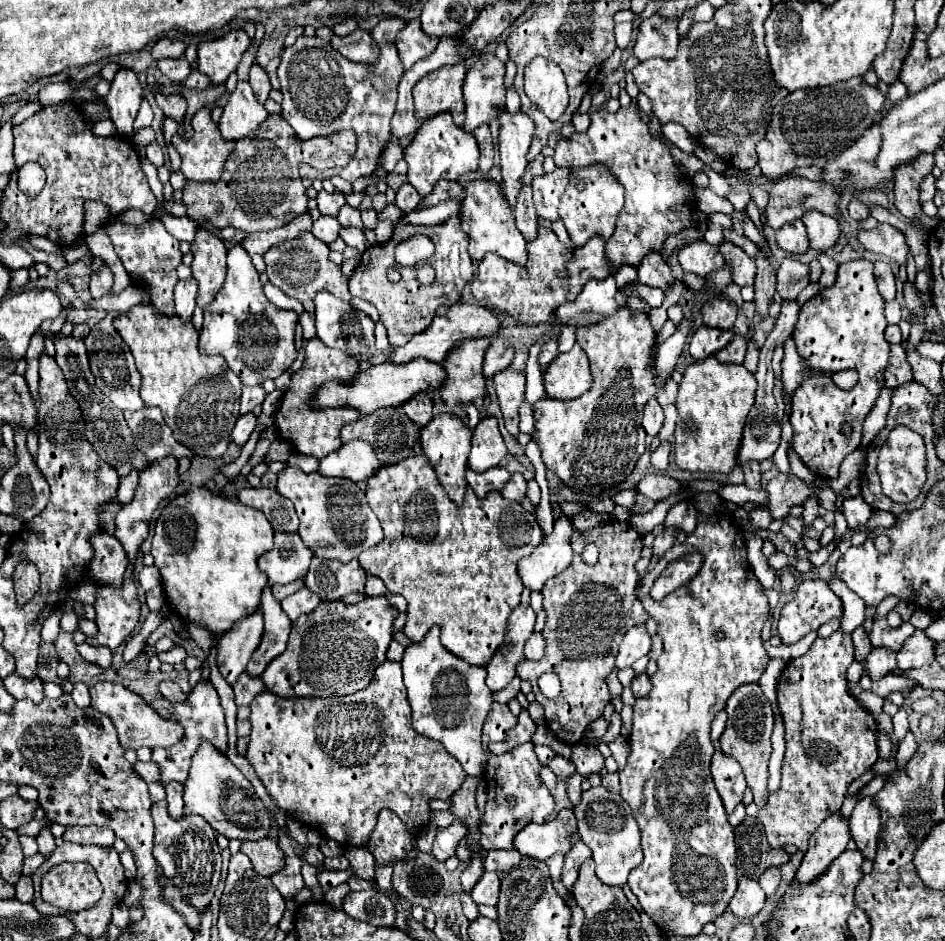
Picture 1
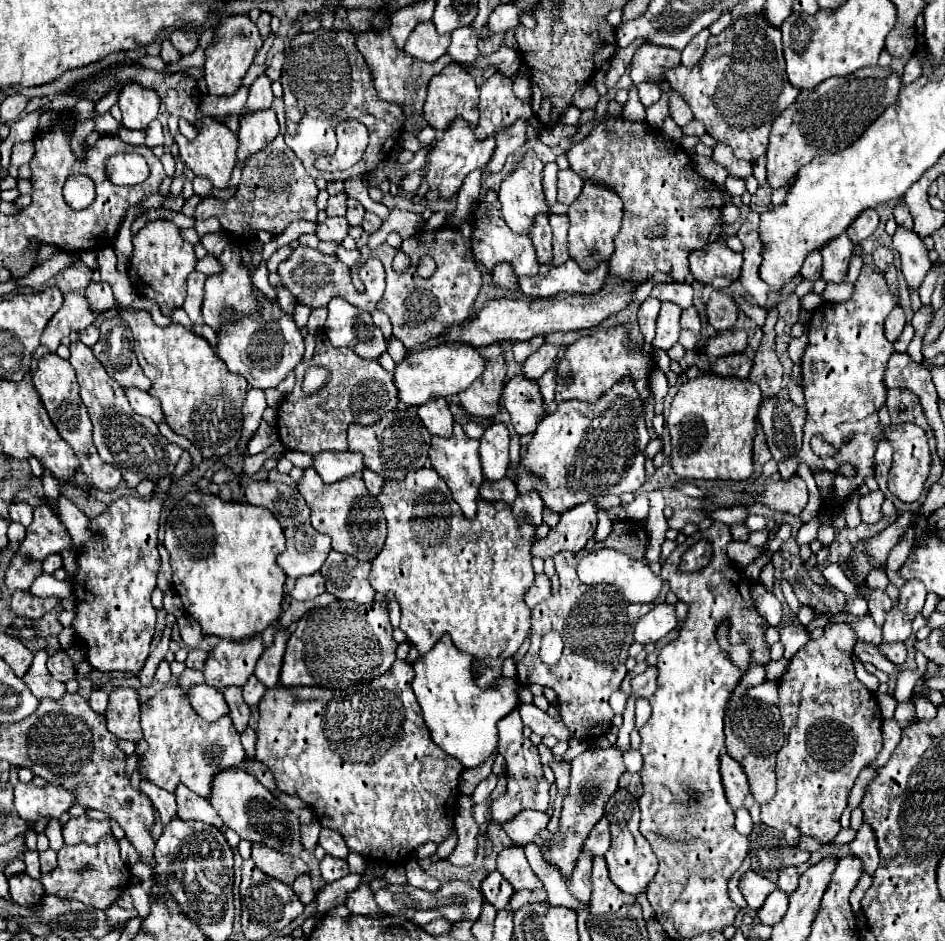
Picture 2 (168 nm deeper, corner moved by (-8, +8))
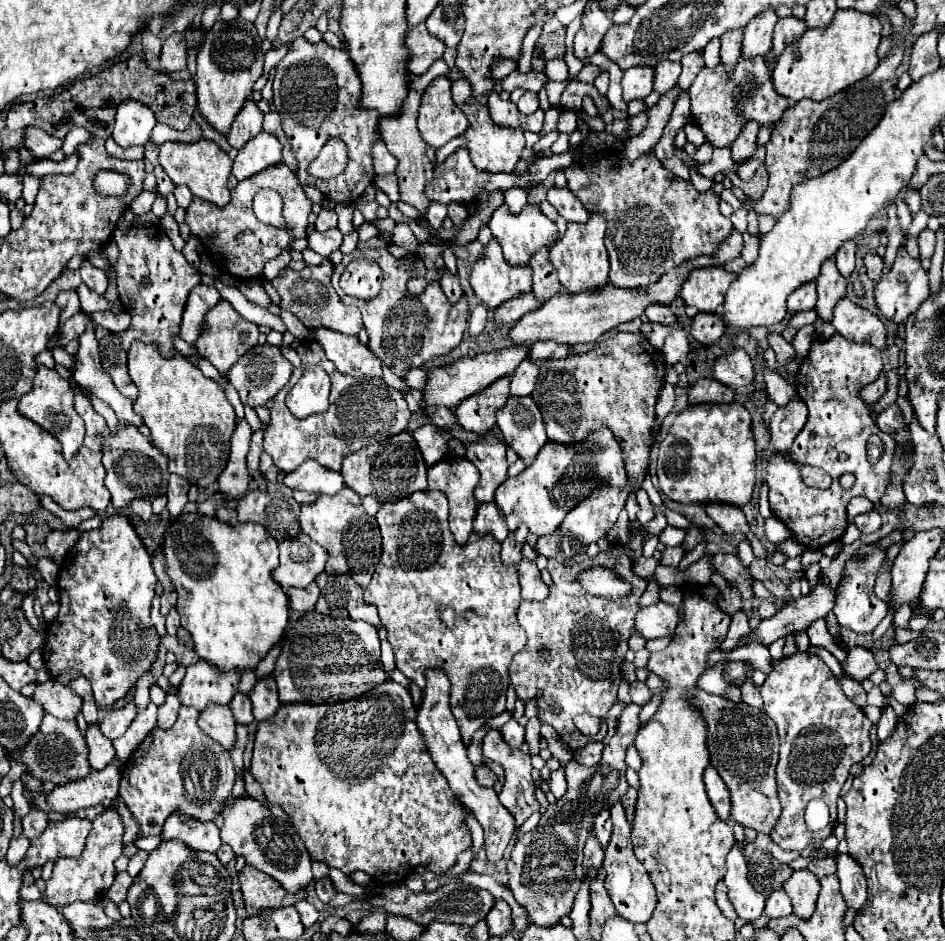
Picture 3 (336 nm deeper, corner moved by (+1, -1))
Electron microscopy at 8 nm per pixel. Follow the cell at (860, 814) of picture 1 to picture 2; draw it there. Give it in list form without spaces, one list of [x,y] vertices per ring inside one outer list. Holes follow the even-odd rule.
[[[866,823],[860,827],[860,831],[856,833],[856,837],[850,841],[850,855],[858,857],[862,861],[862,871],[868,875],[874,875],[876,867],[878,867],[878,847],[876,847],[876,837],[874,831],[870,829],[870,825],[866,827]]]

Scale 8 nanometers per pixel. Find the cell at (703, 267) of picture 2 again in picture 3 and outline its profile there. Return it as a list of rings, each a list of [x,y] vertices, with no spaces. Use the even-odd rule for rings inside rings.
[[[719,266],[695,268],[681,288],[681,298],[701,312],[717,312],[735,278],[737,274]]]

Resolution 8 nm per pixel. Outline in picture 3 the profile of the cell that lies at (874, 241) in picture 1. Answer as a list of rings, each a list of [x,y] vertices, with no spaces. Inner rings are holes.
[[[901,246],[887,278],[875,286],[875,302],[885,318],[907,320],[929,298],[929,278],[919,258],[911,258]]]

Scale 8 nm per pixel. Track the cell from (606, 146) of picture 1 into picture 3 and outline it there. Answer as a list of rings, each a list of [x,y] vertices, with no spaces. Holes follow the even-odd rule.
[[[607,150],[601,152],[599,158],[575,162],[565,170],[565,176],[567,188],[583,202],[587,212],[607,214],[605,246],[611,262],[609,282],[619,288],[639,288],[645,284],[653,284],[665,272],[677,268],[687,258],[713,254],[719,242],[723,242],[723,238],[733,230],[731,220],[719,212],[721,198],[713,190],[695,190],[691,182],[685,182],[671,170],[667,170],[653,152],[641,154],[637,160],[629,160],[619,150]]]

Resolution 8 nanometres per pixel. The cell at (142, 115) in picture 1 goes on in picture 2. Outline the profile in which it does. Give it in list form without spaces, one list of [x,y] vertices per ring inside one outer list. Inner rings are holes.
[[[121,127],[116,133],[116,137],[119,137],[122,141],[128,144],[139,146],[144,144],[146,138],[146,131],[130,130],[126,129],[125,127]]]

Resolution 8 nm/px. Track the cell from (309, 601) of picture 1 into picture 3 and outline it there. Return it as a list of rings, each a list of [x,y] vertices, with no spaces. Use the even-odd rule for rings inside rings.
[[[313,582],[307,588],[289,588],[287,596],[289,596],[291,610],[309,612],[309,610],[315,608],[315,602],[319,598],[319,586]]]

